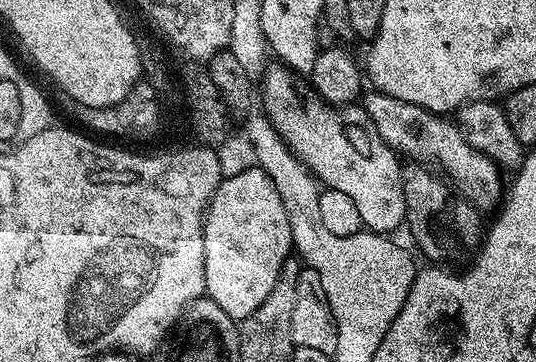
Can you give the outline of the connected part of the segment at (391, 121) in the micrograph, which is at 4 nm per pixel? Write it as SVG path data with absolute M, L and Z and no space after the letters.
M374 89L362 96L361 105L369 113L377 133L381 133L381 141L385 141L392 151L403 157L408 155L406 158L411 161L427 161L432 155L443 166L442 174L452 184L463 183L462 198L473 207L486 213L494 212L500 206L505 195L504 172L493 160L485 157L485 153L473 149L462 130L452 120L452 124L447 120L450 118L412 103L397 101L397 97L389 97L384 91Z

